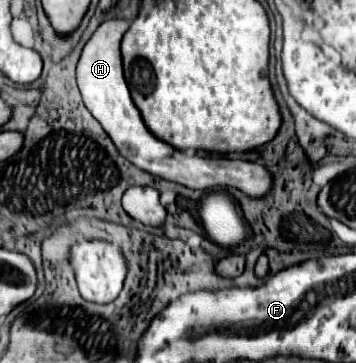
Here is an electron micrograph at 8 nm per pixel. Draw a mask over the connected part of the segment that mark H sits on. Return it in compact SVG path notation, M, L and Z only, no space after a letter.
M121 19L101 23L99 29L83 47L81 59L77 63L77 85L83 95L83 103L85 107L89 107L91 115L101 123L101 127L105 127L105 133L113 139L113 143L117 143L117 149L121 151L121 155L125 155L125 159L129 159L135 167L141 167L143 171L149 171L153 175L159 175L173 183L181 183L191 189L211 189L221 185L221 187L237 187L251 197L265 195L265 191L269 191L271 177L261 163L243 161L243 159L209 157L209 155L203 157L195 151L183 153L171 147L169 143L161 141L159 137L151 135L151 131L143 123L143 117L137 105L131 99L127 81L123 77L119 43L127 27L129 23Z

